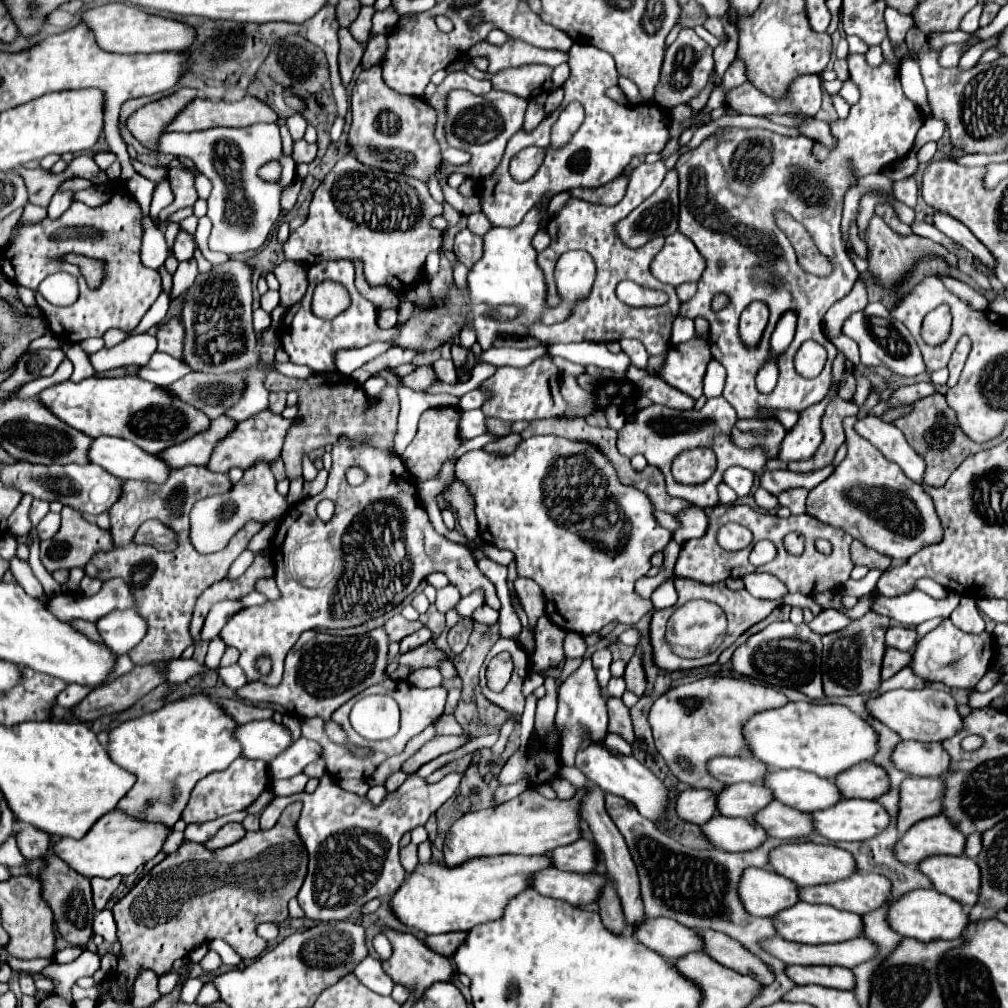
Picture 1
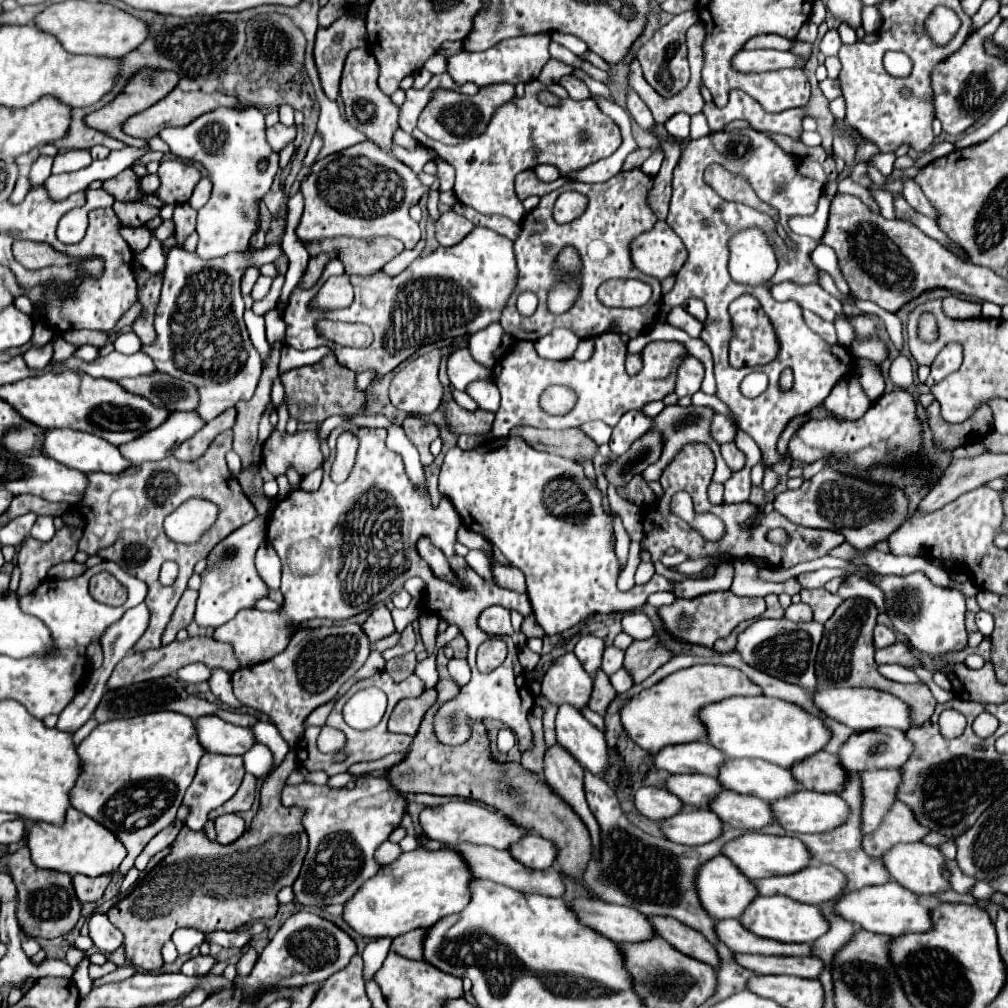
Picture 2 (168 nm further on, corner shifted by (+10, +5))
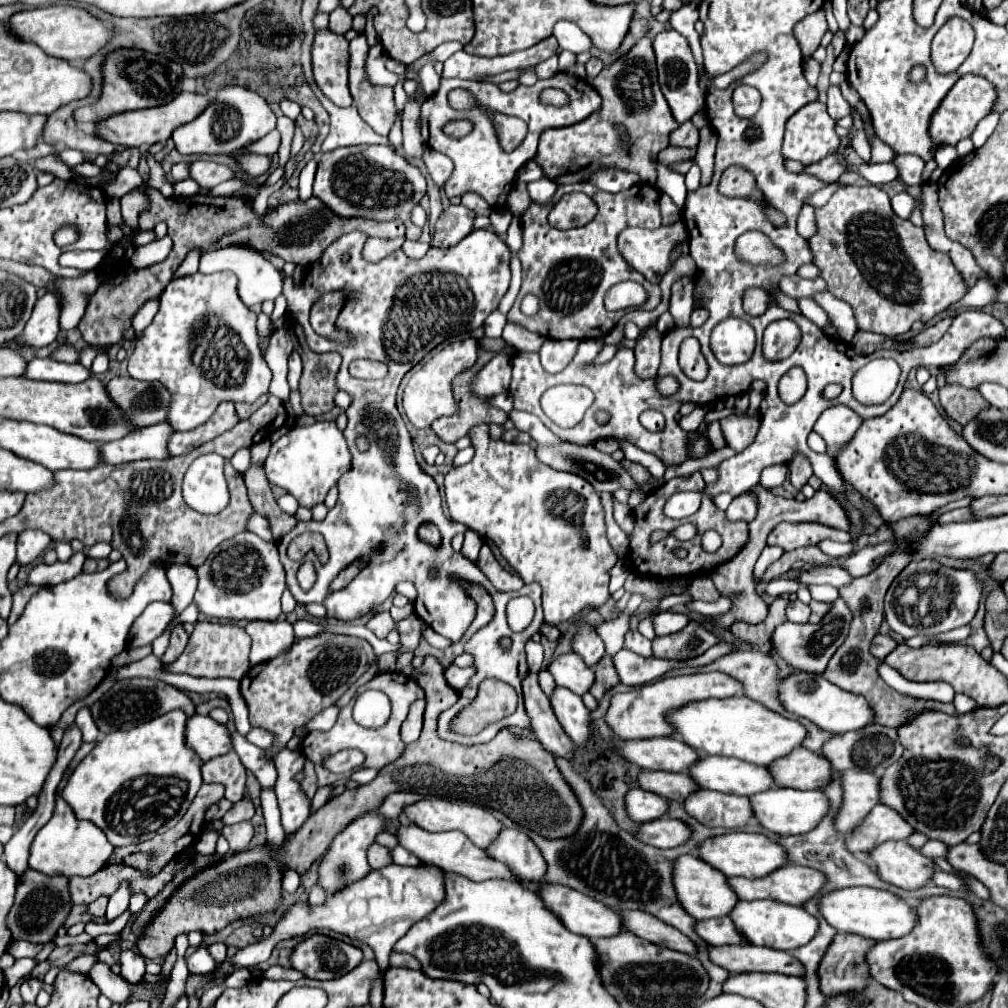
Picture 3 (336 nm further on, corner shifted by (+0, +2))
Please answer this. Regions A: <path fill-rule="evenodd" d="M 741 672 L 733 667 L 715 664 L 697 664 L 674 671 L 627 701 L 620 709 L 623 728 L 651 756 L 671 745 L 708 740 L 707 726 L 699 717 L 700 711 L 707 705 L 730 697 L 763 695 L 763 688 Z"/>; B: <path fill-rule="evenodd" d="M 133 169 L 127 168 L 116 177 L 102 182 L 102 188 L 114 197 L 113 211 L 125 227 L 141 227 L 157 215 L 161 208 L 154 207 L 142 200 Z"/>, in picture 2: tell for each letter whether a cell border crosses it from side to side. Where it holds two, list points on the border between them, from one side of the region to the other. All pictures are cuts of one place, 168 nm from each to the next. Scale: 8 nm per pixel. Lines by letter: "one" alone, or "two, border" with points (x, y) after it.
A: one
B: two, border (114, 200), (128, 200), (141, 200)

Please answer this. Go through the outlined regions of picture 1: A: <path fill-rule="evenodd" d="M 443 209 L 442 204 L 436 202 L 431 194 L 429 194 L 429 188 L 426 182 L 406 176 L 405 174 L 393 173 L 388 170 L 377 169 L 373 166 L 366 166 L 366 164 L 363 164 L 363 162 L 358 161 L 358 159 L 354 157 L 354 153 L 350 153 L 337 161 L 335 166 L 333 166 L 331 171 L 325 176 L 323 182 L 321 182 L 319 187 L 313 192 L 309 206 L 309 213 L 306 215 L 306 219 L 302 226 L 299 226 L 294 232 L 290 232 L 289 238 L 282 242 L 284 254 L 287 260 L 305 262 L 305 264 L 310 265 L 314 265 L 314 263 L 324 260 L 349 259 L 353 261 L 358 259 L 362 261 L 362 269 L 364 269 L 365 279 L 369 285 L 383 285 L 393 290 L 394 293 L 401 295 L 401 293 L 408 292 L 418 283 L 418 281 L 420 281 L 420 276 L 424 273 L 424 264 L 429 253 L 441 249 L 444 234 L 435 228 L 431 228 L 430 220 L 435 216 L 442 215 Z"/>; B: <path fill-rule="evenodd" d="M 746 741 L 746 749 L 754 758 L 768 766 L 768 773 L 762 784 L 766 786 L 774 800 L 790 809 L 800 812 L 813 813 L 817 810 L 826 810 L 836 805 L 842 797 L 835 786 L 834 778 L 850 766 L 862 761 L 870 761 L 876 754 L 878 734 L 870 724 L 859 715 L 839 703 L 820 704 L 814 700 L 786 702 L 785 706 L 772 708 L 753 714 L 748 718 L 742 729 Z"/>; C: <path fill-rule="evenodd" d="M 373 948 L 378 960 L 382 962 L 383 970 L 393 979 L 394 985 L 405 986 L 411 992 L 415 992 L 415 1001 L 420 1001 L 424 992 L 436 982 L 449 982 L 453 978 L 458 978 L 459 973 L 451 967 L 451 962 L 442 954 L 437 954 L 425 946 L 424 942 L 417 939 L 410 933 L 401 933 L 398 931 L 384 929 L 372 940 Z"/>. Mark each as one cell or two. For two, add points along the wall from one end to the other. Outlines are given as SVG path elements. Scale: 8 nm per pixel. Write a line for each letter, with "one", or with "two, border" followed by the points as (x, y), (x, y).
A: one
B: two, border (769, 770), (796, 767), (816, 773), (821, 777), (827, 777), (833, 781)
C: two, border (381, 933), (386, 937), (391, 946), (391, 955), (382, 962)

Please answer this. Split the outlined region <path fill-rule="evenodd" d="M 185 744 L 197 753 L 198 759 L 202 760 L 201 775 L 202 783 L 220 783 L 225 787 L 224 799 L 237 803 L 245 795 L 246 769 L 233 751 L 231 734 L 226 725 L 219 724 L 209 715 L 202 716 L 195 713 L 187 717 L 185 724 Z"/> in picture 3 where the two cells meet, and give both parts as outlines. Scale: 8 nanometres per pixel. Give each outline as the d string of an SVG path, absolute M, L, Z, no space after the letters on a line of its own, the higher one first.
M197 713L187 717L185 744L197 753L202 762L233 751L231 734L226 725L215 722L209 715Z
M235 751L216 756L201 765L202 783L220 783L225 787L224 799L237 803L245 795L246 769Z

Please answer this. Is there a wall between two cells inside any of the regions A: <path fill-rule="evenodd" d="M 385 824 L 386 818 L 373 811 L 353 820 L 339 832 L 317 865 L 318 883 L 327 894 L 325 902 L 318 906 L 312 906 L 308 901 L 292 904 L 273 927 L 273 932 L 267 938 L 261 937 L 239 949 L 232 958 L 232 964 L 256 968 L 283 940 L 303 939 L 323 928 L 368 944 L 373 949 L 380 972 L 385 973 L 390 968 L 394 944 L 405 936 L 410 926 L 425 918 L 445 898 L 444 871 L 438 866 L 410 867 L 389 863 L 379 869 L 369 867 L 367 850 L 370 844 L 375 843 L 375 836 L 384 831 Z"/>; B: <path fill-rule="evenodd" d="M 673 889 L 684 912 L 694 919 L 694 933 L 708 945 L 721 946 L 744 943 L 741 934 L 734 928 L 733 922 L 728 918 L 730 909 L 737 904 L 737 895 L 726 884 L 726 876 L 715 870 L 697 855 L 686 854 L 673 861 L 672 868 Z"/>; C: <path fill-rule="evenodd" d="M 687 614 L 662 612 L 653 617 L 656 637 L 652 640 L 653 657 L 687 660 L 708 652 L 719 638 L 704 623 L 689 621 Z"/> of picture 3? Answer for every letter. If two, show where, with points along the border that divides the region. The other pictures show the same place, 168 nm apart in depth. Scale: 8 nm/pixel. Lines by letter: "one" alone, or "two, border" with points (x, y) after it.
A: two, border (372, 869), (359, 879), (346, 883), (339, 889), (327, 894)
B: two, border (727, 916), (722, 915), (694, 921)
C: two, border (689, 623), (673, 633), (656, 636)

